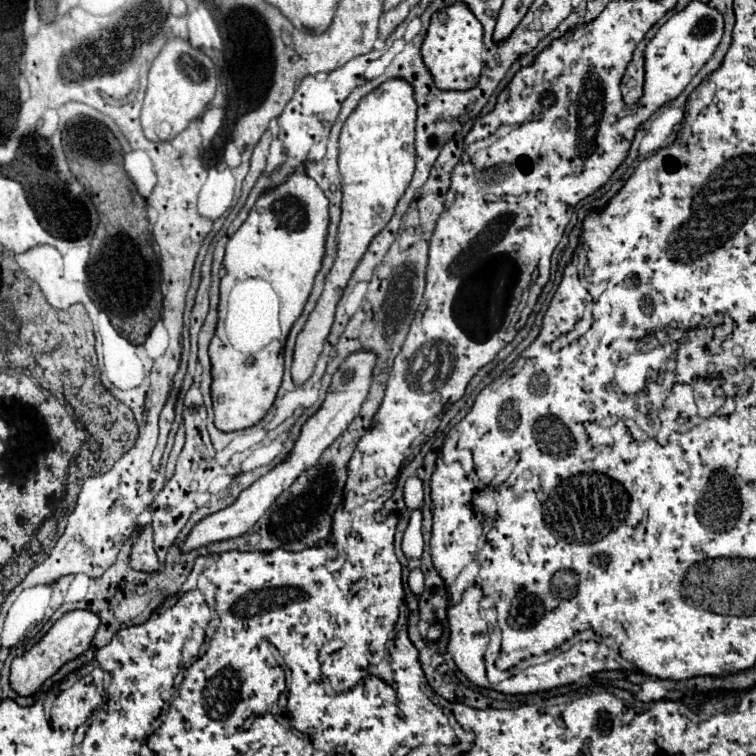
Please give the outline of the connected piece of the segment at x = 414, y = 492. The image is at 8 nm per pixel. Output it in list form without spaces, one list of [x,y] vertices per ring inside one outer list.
[[[412,476],[406,480],[404,484],[404,502],[408,506],[408,510],[416,510],[422,506],[422,498],[424,498],[424,488],[422,488],[422,480],[418,476]]]

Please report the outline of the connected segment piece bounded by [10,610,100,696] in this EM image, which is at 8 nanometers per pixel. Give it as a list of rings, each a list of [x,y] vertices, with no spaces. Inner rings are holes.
[[[72,610],[72,612],[66,612],[62,618],[58,618],[38,644],[34,644],[28,652],[12,660],[10,686],[16,690],[16,694],[32,696],[46,678],[50,678],[60,670],[60,666],[64,666],[68,660],[74,660],[82,652],[86,652],[90,648],[92,636],[96,634],[98,626],[100,626],[100,618],[90,610]]]

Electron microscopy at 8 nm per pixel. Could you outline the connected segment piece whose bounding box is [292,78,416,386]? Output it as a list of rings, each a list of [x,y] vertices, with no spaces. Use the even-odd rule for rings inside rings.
[[[392,78],[380,84],[380,88],[366,94],[340,132],[340,174],[342,174],[342,218],[338,226],[338,256],[330,274],[326,276],[324,292],[308,316],[304,328],[296,338],[292,380],[302,386],[322,352],[322,344],[330,334],[336,304],[346,288],[360,256],[364,256],[372,236],[388,224],[394,208],[410,184],[414,174],[414,124],[416,124],[416,100],[414,88],[404,78]]]

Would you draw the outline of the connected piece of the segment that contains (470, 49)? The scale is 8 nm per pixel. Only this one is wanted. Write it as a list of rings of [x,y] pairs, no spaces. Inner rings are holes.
[[[456,2],[432,14],[426,38],[422,42],[422,58],[432,72],[440,90],[468,90],[476,86],[482,72],[482,44],[484,28],[478,18],[470,12],[468,4]]]

